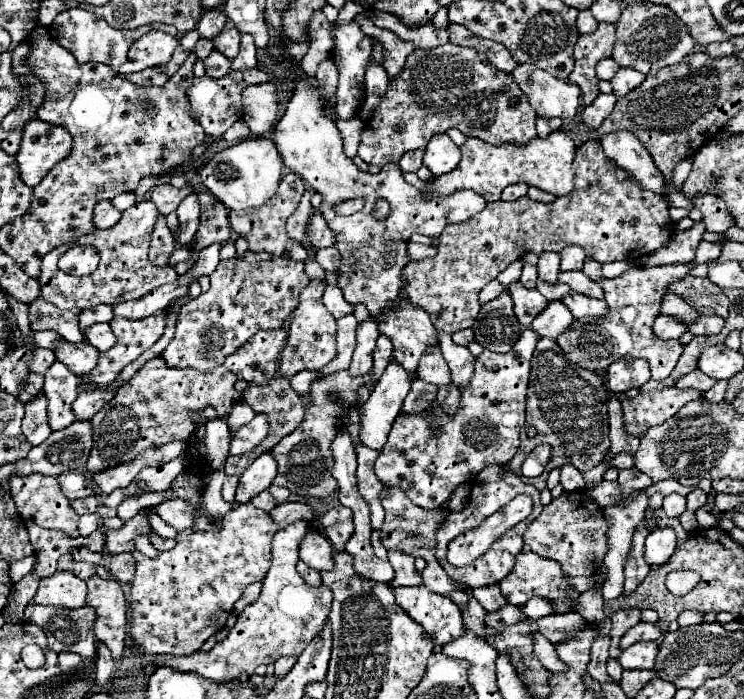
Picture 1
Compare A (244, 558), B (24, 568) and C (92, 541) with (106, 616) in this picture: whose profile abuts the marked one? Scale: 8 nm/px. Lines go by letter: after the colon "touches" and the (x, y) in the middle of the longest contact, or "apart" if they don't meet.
A: touches (128, 615)
B: apart
C: apart

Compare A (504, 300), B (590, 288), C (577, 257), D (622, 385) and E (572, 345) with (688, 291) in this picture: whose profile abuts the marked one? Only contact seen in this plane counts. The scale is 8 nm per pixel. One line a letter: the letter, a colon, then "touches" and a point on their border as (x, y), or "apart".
A: apart
B: apart
C: apart
D: apart
E: touches (677, 281)

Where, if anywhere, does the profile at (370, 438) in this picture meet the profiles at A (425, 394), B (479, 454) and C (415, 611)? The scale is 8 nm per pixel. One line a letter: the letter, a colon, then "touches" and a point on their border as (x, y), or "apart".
A: touches (406, 395)
B: touches (390, 430)
C: apart

